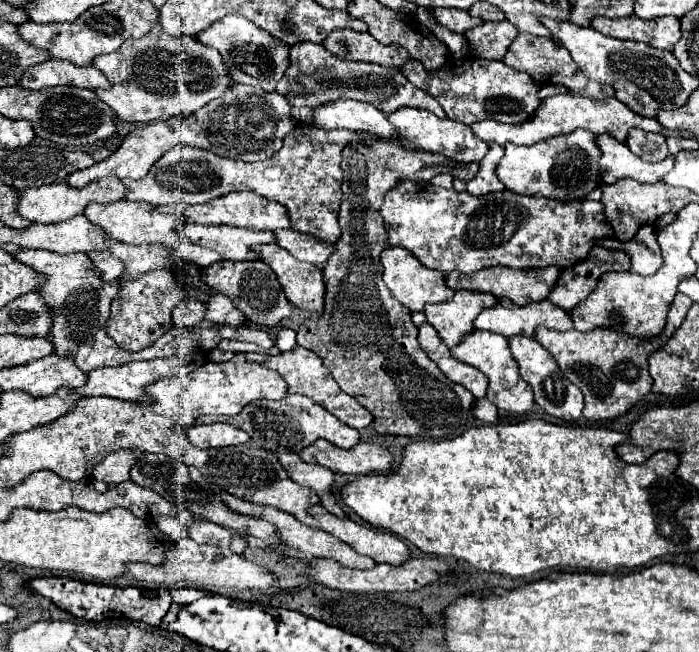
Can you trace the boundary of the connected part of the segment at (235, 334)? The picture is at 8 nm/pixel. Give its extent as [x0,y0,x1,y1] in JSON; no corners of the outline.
[221,326,273,350]

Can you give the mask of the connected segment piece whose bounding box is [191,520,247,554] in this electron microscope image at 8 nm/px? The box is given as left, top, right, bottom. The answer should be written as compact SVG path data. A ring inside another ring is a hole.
M195 520L195 524L191 524L191 538L197 544L225 546L237 554L243 554L245 546L247 546L247 540L235 536L231 530L221 528L217 524L211 524L211 522L205 522L205 520Z

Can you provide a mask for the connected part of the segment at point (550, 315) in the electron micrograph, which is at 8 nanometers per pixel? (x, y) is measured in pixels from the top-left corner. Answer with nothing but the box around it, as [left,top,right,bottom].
[475,298,573,338]

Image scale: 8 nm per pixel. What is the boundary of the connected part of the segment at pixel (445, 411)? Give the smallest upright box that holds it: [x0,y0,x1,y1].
[297,134,479,440]

